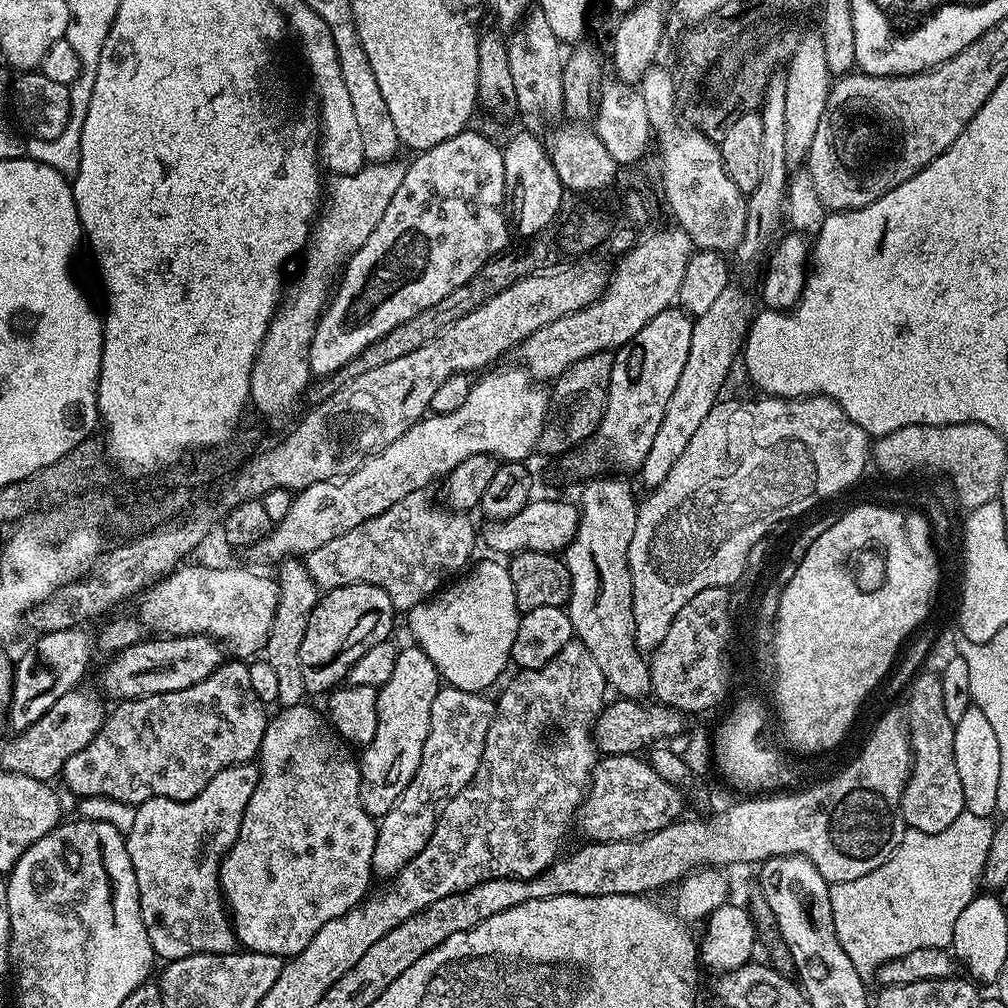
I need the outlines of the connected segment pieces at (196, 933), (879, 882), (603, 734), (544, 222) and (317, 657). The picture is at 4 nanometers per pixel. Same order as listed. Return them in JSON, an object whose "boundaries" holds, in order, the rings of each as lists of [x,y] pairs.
{"boundaries":[[[[255,763],[235,764],[215,776],[194,798],[171,800],[153,798],[139,805],[134,814],[134,826],[126,834],[134,878],[138,882],[138,898],[142,922],[152,943],[153,953],[164,962],[181,960],[194,954],[226,954],[238,948],[236,931],[232,928],[229,909],[220,895],[220,861],[232,848],[242,826],[242,814],[250,794],[260,781],[260,769]]],[[[963,815],[954,818],[954,822],[950,822],[950,826],[938,834],[925,836],[915,830],[905,831],[894,854],[882,862],[878,870],[870,870],[870,874],[862,874],[862,878],[854,878],[854,882],[842,882],[829,887],[830,910],[834,916],[838,942],[842,950],[850,954],[850,962],[854,962],[860,973],[875,973],[886,962],[910,954],[910,950],[948,948],[951,945],[954,924],[962,910],[977,895],[976,880],[978,884],[992,845],[993,829],[983,826],[980,822],[970,822],[969,817]]],[[[616,698],[613,701],[613,704],[612,701],[605,703],[604,709],[600,711],[595,724],[592,725],[592,738],[604,756],[630,756],[643,753],[661,742],[666,742],[662,740],[678,735],[684,728],[685,713],[668,704],[623,698]]],[[[516,132],[508,140],[508,145],[503,145],[504,173],[506,174],[506,208],[510,213],[510,224],[520,238],[536,236],[542,230],[546,230],[554,222],[558,210],[562,206],[566,189],[558,178],[558,170],[554,170],[552,157],[548,155],[545,141],[540,141],[532,132]]],[[[351,584],[327,589],[317,599],[314,610],[310,614],[310,622],[306,622],[306,634],[302,634],[300,651],[302,682],[306,682],[308,692],[314,694],[314,692],[325,691],[324,693],[327,693],[333,686],[339,685],[347,677],[351,667],[358,662],[358,658],[362,658],[362,654],[366,654],[372,646],[378,645],[393,635],[392,619],[395,616],[398,616],[398,610],[392,605],[390,594],[386,594],[386,590],[373,584]]]]}

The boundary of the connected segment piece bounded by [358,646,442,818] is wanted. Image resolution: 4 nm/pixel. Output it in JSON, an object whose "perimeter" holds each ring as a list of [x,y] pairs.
{"perimeter":[[[410,646],[410,648],[399,649],[390,680],[381,685],[376,694],[377,733],[358,756],[362,806],[374,818],[379,818],[389,812],[394,802],[398,802],[402,790],[410,786],[418,770],[418,762],[422,762],[422,746],[426,746],[426,734],[430,734],[430,706],[434,706],[434,698],[440,693],[441,687],[442,679],[439,670],[420,647]]]}

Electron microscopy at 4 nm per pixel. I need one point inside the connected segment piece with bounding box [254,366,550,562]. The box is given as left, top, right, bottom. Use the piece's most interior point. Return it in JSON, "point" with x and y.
{"point":[503,416]}

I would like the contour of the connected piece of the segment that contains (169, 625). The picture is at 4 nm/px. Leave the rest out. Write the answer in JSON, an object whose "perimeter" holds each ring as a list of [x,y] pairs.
{"perimeter":[[[192,564],[189,568],[180,566],[163,579],[156,580],[139,597],[138,619],[154,634],[169,636],[211,636],[221,645],[228,644],[227,651],[236,658],[248,658],[263,649],[272,632],[274,610],[278,604],[278,584],[268,576],[259,576],[248,568],[207,568],[204,564]]]}

